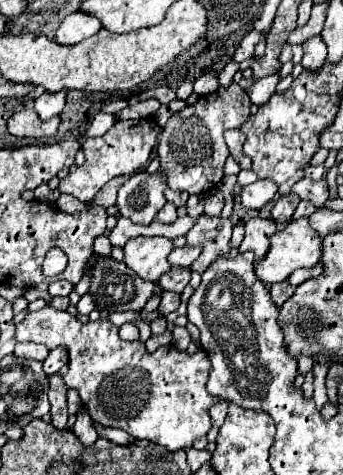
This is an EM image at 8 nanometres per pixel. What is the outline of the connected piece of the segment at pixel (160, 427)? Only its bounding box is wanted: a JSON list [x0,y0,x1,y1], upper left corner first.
[16,306,220,452]

